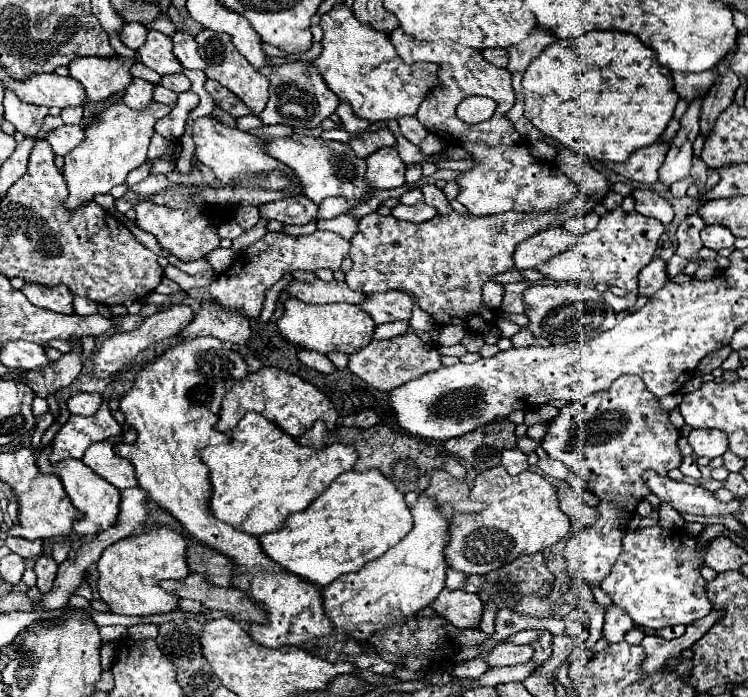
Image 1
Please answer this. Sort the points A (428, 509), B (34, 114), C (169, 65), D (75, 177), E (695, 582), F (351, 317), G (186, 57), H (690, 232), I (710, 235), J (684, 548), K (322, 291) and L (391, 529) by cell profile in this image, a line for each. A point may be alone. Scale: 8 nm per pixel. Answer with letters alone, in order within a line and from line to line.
A
B
C
D
E J
F
G
H
I
K
L

